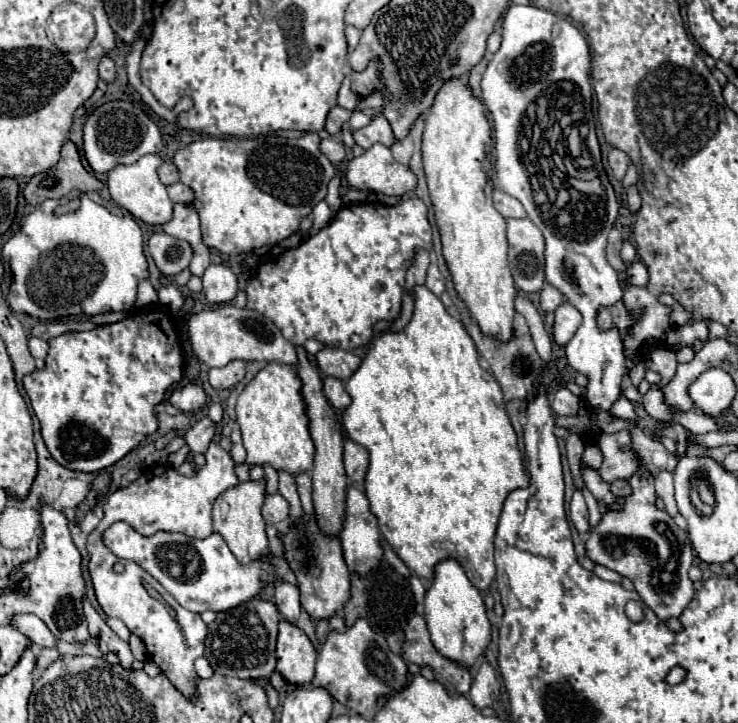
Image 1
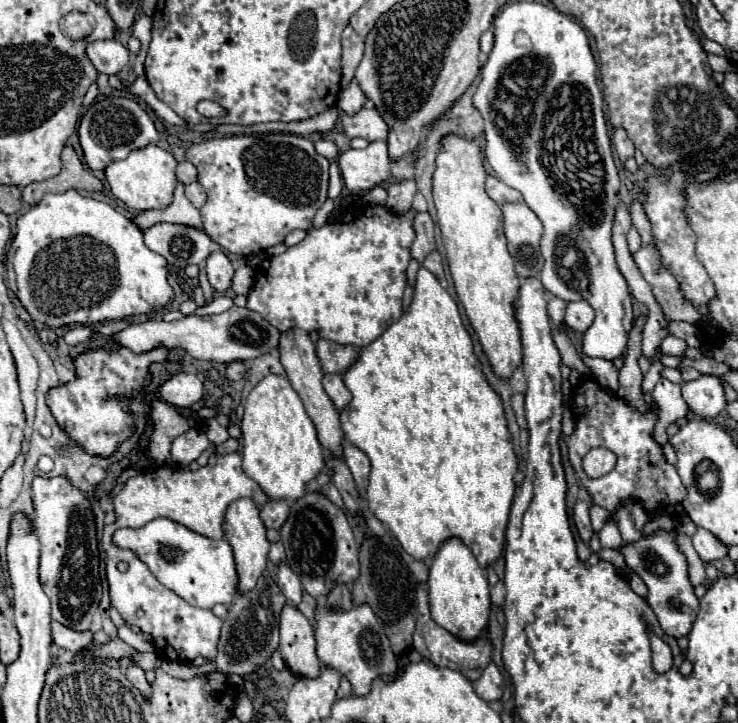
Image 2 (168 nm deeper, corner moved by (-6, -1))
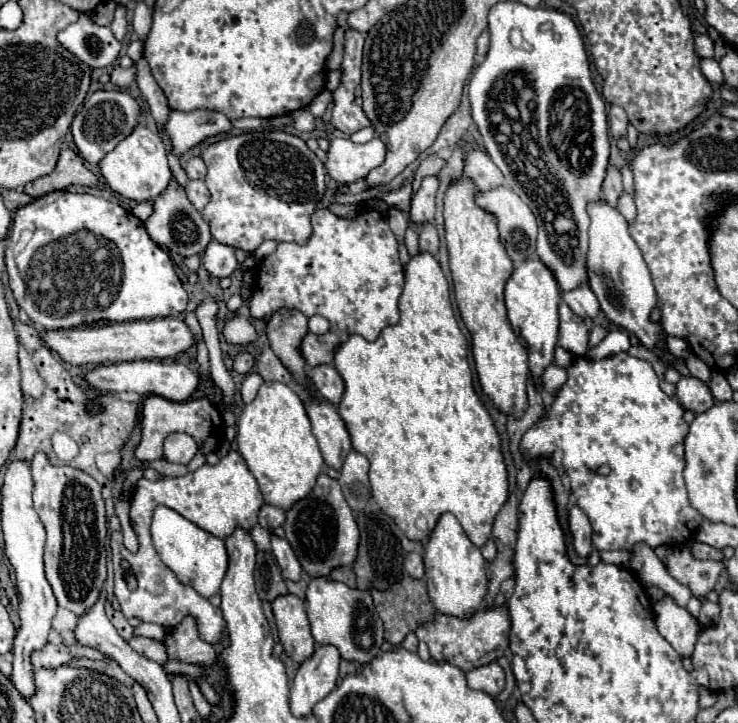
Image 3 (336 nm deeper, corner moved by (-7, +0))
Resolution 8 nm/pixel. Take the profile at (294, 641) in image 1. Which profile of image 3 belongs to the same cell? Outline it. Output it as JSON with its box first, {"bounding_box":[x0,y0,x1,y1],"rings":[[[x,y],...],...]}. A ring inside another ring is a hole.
{"bounding_box":[272,593,314,663],"rings":[[[290,593],[280,595],[272,601],[272,611],[276,617],[278,637],[284,645],[286,655],[296,663],[306,661],[314,653],[314,639],[310,633],[304,601]]]}

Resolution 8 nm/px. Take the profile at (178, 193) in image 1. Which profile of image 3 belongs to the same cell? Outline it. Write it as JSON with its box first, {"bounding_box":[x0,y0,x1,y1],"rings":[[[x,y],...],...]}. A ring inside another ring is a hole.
{"bounding_box":[186,179,210,211],"rings":[[[200,179],[188,181],[188,183],[186,183],[186,193],[188,193],[188,199],[192,201],[192,205],[194,205],[198,211],[202,211],[202,209],[206,207],[208,199],[210,199],[210,191],[208,191],[208,187],[204,185],[204,181],[200,181]]]}

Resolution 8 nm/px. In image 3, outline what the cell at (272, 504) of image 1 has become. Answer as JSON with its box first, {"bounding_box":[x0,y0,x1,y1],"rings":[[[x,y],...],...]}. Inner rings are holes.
{"bounding_box":[260,505,286,531],"rings":[[[264,505],[264,507],[260,509],[260,525],[262,525],[264,529],[268,529],[268,531],[280,527],[280,525],[284,523],[284,519],[286,519],[284,511],[278,509],[278,507],[274,507],[274,505]]]}

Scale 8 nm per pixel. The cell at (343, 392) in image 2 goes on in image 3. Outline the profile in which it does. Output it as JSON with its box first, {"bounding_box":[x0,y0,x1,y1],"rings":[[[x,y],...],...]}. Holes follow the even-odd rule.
{"bounding_box":[310,365,344,405],"rings":[[[318,365],[310,371],[310,379],[314,383],[314,389],[328,399],[332,405],[338,405],[344,393],[344,381],[338,375],[338,371],[332,365]]]}

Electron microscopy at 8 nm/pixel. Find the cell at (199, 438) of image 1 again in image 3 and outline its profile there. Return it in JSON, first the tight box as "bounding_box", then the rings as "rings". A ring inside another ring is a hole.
{"bounding_box":[164,433,198,465],"rings":[[[170,433],[164,439],[164,459],[170,463],[188,465],[188,461],[198,453],[196,441],[186,433]]]}

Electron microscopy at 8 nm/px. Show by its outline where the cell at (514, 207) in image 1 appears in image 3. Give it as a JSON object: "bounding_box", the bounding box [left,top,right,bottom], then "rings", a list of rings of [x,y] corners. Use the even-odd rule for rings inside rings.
{"bounding_box":[464,149,504,191],"rings":[[[472,149],[466,153],[464,177],[468,177],[480,191],[490,191],[504,183],[502,171],[494,165],[494,161],[482,149]]]}

